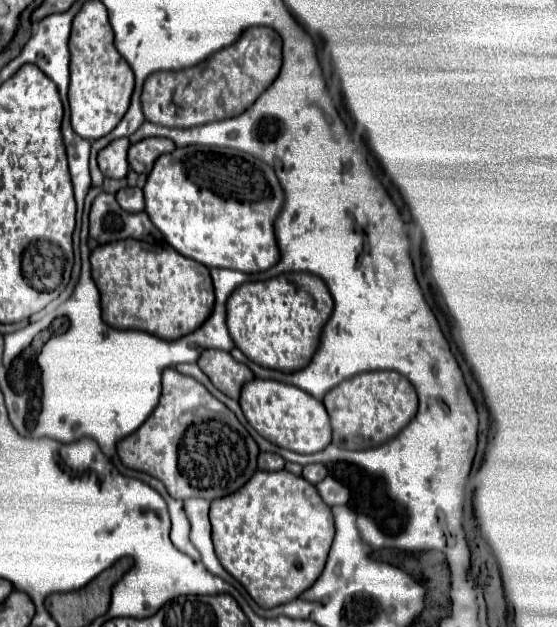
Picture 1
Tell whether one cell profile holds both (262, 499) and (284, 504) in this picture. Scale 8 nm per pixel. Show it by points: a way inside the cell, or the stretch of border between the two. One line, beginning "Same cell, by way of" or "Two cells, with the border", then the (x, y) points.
Same cell, by way of (273, 499)

